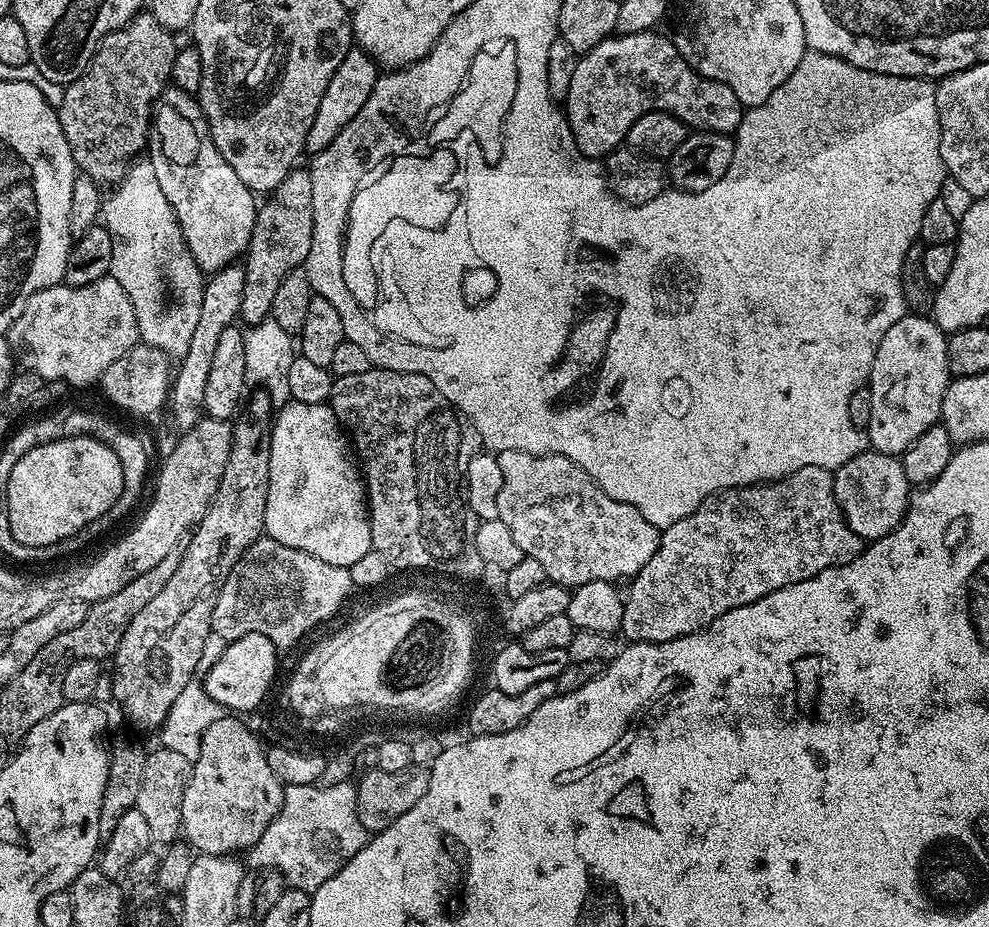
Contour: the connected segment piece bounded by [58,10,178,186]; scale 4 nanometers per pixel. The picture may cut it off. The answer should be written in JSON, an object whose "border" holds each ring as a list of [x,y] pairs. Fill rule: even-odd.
{"border":[[[141,10],[125,28],[102,38],[87,70],[63,89],[60,104],[58,100],[62,134],[70,142],[70,154],[77,169],[97,184],[119,184],[129,164],[145,151],[152,109],[170,84],[178,47],[177,41],[172,40],[175,40],[173,33],[165,30],[151,11]]]}

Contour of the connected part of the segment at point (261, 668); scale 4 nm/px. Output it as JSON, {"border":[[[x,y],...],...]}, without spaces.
{"border":[[[242,634],[242,638],[229,640],[223,645],[224,653],[212,664],[212,669],[208,672],[208,677],[203,677],[202,683],[208,696],[214,702],[218,702],[221,709],[232,714],[244,714],[240,712],[252,712],[268,696],[268,691],[272,688],[272,679],[276,676],[276,655],[278,649],[266,634]]]}

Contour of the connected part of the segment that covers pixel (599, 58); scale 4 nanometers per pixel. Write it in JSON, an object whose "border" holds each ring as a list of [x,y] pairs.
{"border":[[[649,30],[647,32],[631,32],[625,36],[613,34],[609,36],[607,40],[598,42],[598,46],[594,46],[590,51],[583,53],[583,55],[577,59],[576,65],[574,66],[574,78],[570,78],[570,90],[568,91],[568,98],[566,101],[566,119],[570,130],[574,134],[574,142],[583,156],[591,156],[593,158],[609,156],[614,149],[621,147],[621,145],[627,141],[630,126],[634,126],[634,122],[638,122],[638,118],[642,118],[642,114],[650,114],[651,112],[665,112],[674,118],[678,118],[683,124],[687,124],[689,129],[702,132],[726,132],[732,134],[735,133],[736,127],[742,122],[745,109],[738,102],[738,94],[734,94],[734,90],[722,82],[701,76],[700,73],[684,59],[684,55],[680,52],[676,44],[671,44],[666,37],[659,36],[658,33],[659,31]]]}

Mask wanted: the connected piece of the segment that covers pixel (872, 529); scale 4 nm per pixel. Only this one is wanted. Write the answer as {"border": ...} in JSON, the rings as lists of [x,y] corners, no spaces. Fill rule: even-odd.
{"border":[[[869,450],[850,458],[850,462],[835,469],[832,489],[844,521],[865,542],[890,534],[904,521],[908,512],[910,485],[906,470],[902,470],[900,459],[890,454]]]}

